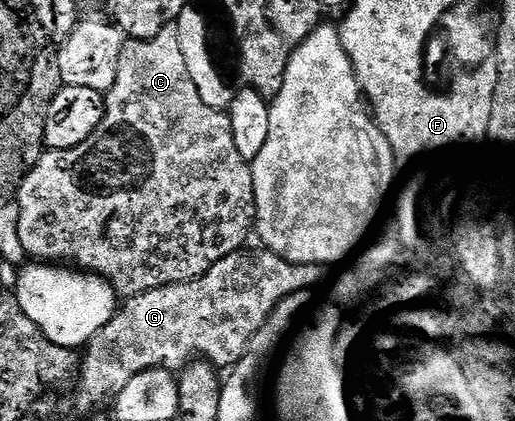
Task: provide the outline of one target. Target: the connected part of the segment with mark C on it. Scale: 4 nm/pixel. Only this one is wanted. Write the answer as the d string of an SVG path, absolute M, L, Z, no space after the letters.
M178 25L166 26L157 32L157 36L143 41L124 41L121 60L117 64L117 80L105 94L101 124L97 124L93 136L89 136L89 140L81 140L77 148L44 149L35 167L25 176L17 195L17 203L20 208L17 232L28 259L42 260L47 264L71 264L76 258L84 271L106 279L119 296L140 294L174 282L193 280L205 273L217 260L229 256L242 243L239 241L252 225L255 208L251 163L245 161L241 152L237 152L237 144L233 144L233 124L229 124L227 111L209 108L209 104L201 100L201 92L197 92L197 84L193 84L193 76L189 76L189 67L185 65L185 55L181 53Z

